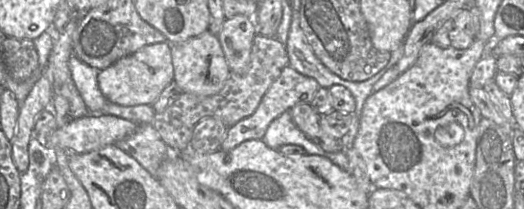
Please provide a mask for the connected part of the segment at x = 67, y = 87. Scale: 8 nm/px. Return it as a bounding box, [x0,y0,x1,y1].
[43,21,89,119]

